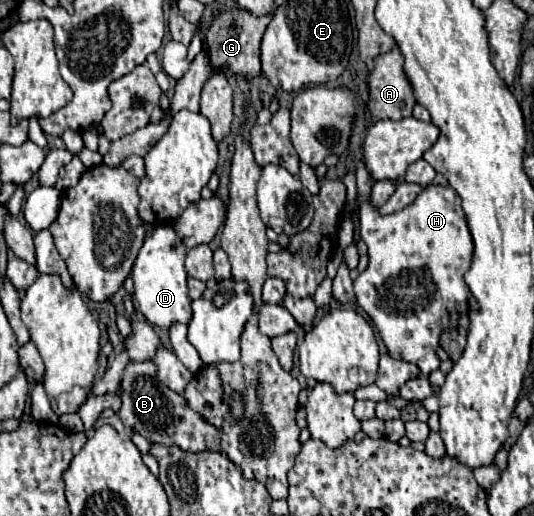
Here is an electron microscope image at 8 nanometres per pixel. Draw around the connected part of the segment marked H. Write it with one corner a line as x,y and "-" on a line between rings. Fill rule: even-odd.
357,164
357,194
361,198
359,204
359,216
361,216
361,240
369,246
369,266
363,274
359,274
359,278
355,280
355,296
357,296
357,304
371,316
371,320
375,322
381,340
385,342
389,354
393,358
401,358
405,362
417,364
421,374
431,374
439,368
439,358
435,354
435,346
439,344
439,334
445,328
455,328
457,326
457,316
465,314
469,310
469,306
475,306
473,302
469,304
469,288
463,282
465,272
471,266
471,258
473,258
473,238
471,232
467,228
467,220
465,214
461,210
461,198
457,196
457,192
451,186
427,186
423,188
423,192
417,196
417,200
413,204
409,204
407,208
403,208
401,212
389,214
389,216
381,216
377,214
375,206
371,204
371,178
367,176
367,168
363,164
-
409,276
421,280
423,276
427,278
427,290
425,296
417,296
417,298
403,298
403,294
411,294
411,286
409,286

